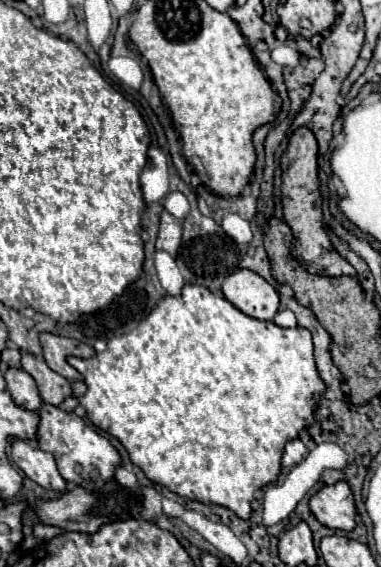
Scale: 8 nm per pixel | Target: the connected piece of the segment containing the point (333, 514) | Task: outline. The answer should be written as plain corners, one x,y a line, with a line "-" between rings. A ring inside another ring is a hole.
340,480
332,486
324,486
310,498
310,510
320,524
338,530
356,528
356,504
348,482

